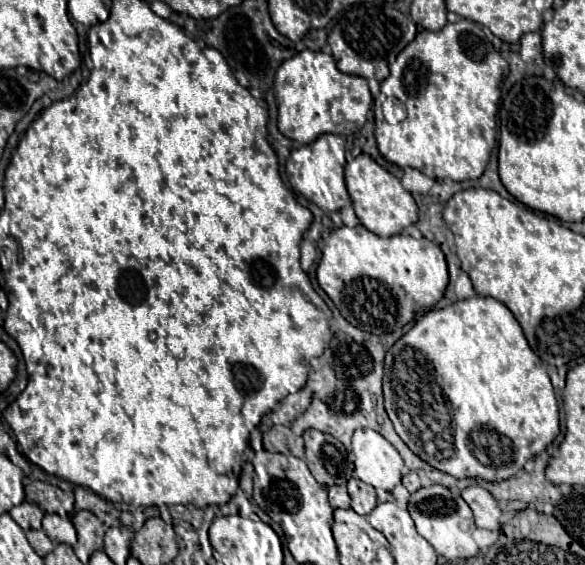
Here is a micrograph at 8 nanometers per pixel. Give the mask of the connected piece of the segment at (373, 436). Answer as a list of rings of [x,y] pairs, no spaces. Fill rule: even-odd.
[[[373,429],[353,433],[355,475],[381,491],[393,491],[403,477],[403,459],[397,449]]]

